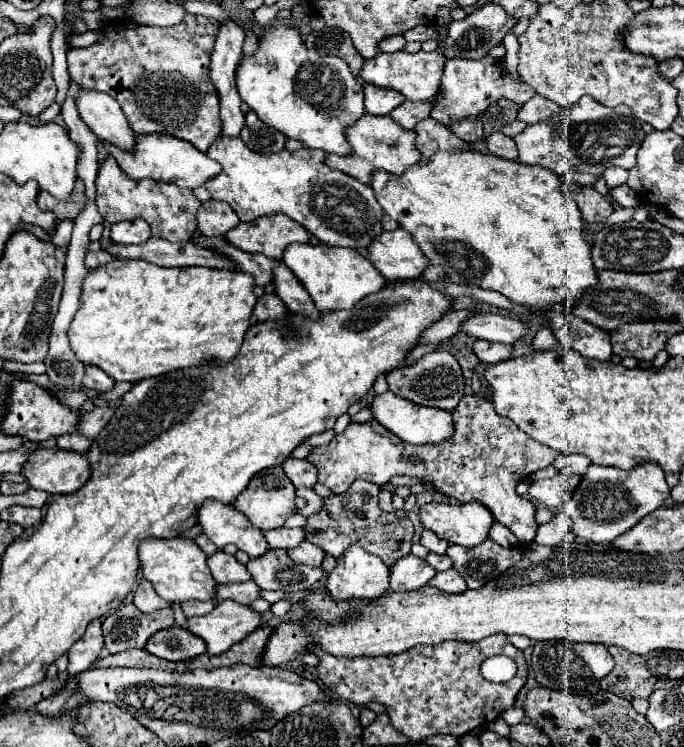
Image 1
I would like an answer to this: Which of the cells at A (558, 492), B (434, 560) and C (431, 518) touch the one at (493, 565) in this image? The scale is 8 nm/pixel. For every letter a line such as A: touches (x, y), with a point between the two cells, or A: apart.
A: apart
B: touches (450, 559)
C: touches (468, 546)

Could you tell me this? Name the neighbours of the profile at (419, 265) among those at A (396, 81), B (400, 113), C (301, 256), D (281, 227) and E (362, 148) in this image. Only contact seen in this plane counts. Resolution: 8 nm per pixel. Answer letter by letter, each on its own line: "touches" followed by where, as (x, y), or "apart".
A: apart
B: apart
C: touches (377, 269)
D: apart
E: apart

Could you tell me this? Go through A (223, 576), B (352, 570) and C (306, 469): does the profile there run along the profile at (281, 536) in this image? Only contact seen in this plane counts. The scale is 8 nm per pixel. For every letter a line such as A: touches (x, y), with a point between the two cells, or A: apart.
A: apart
B: apart
C: apart

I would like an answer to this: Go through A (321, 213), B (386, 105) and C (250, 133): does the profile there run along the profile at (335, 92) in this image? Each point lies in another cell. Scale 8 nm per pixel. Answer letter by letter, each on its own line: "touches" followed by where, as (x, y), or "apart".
A: touches (316, 149)
B: touches (363, 97)
C: touches (268, 124)

